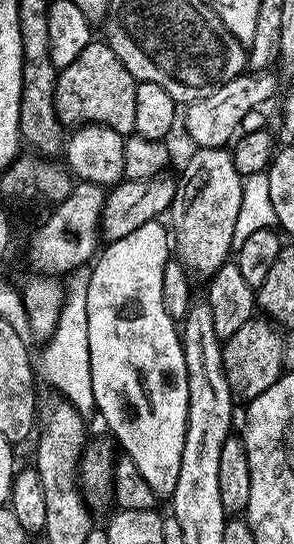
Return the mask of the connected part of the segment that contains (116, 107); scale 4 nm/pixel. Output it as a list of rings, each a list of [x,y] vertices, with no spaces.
[[[90,42],[83,54],[79,54],[75,62],[71,62],[71,66],[58,71],[55,110],[61,123],[66,126],[102,124],[122,134],[132,133],[135,126],[135,90],[138,81],[134,80],[127,66],[119,62],[115,50],[111,50],[108,43],[97,43]]]

